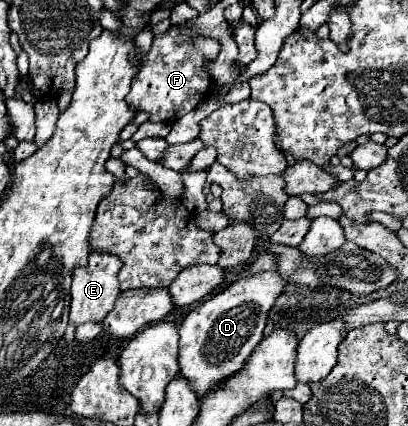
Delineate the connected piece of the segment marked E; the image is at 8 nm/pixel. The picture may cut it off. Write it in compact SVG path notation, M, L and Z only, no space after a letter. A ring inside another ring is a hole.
M91 251L87 267L75 267L73 285L71 285L71 313L69 313L71 325L79 327L81 323L101 323L109 315L115 299L121 293L117 281L119 269L121 269L121 261L117 257L107 253L95 253L95 251Z

